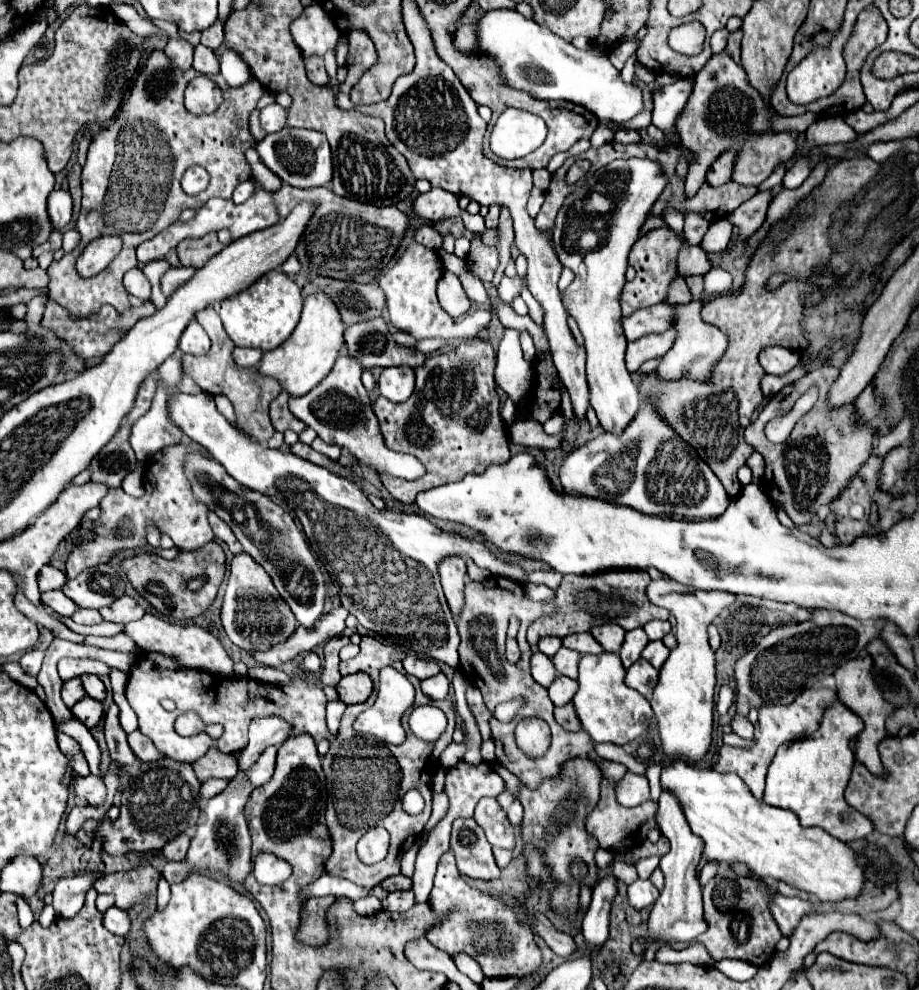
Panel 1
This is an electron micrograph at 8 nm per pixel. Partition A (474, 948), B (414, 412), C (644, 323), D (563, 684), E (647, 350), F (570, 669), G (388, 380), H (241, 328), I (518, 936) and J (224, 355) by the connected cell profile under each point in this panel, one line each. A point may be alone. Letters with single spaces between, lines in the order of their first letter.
A I
B
C
D
E
F
G
H
J

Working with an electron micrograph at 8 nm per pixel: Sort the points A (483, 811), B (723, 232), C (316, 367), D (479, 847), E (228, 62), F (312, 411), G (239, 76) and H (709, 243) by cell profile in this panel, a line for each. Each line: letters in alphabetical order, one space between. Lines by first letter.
A
B H
C
D
E G
F

